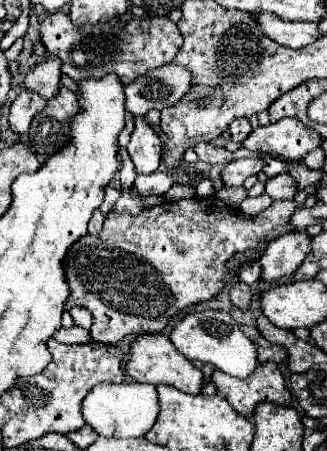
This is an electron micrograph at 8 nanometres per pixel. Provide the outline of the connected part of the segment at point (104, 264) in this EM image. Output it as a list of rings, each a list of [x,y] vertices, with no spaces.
[[[211,196],[165,202],[161,206],[143,210],[139,216],[107,214],[101,234],[83,236],[73,244],[65,258],[65,274],[71,288],[67,310],[73,306],[91,310],[93,326],[89,334],[101,344],[119,344],[129,336],[159,334],[183,308],[211,300],[235,278],[235,272],[227,268],[227,262],[233,256],[245,254],[247,250],[263,252],[271,240],[295,232],[297,228],[291,224],[291,216],[299,208],[301,204],[295,200],[275,200],[257,216],[243,216],[239,210]]]

